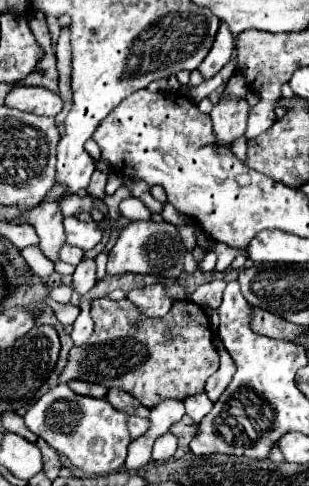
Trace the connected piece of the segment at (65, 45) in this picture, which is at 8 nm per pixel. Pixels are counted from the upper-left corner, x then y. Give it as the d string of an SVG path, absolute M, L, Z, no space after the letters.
M68 28L60 32L56 44L57 71L59 74L59 95L64 102L72 102L71 90L71 44Z

